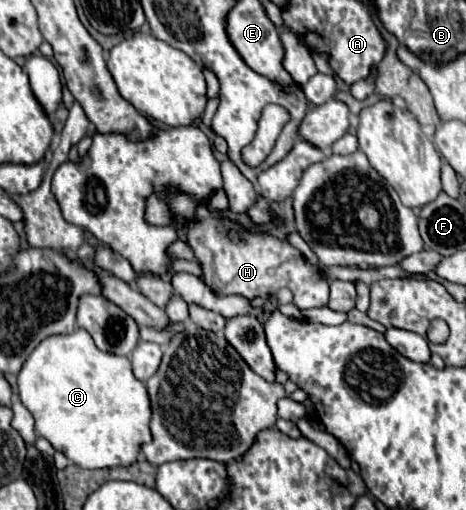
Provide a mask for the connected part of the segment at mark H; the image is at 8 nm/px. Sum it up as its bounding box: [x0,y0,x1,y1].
[162,195,328,309]

